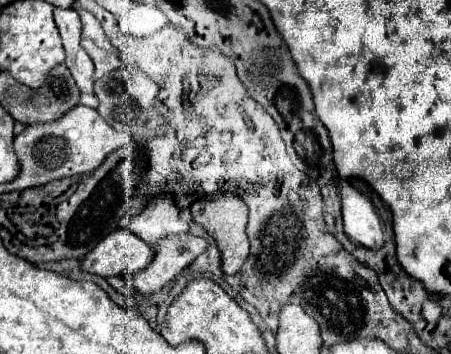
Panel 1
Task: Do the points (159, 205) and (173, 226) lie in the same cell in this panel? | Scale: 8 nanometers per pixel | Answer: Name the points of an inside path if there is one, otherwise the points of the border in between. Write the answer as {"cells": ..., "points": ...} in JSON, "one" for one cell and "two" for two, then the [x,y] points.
{"cells":"one","points":[[162,218]]}

